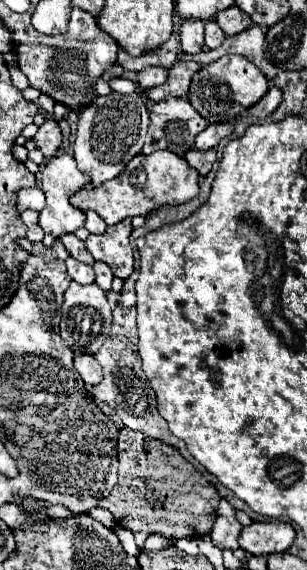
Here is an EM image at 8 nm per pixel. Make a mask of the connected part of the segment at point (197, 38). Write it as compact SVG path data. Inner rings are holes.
M190 20L190 24L182 24L180 46L182 46L184 54L202 52L202 46L204 46L204 24L198 24L198 20Z

